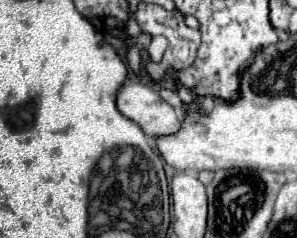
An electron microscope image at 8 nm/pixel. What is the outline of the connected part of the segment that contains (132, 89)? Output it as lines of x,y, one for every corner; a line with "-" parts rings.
126,83
120,89
120,101
116,101
122,115
136,121
150,137
164,137
178,133
182,119
170,107
160,93
144,83

